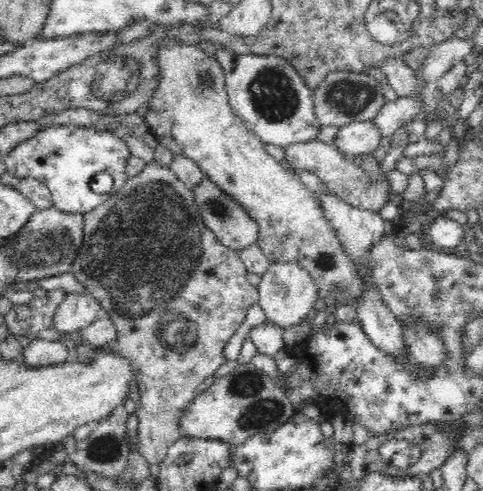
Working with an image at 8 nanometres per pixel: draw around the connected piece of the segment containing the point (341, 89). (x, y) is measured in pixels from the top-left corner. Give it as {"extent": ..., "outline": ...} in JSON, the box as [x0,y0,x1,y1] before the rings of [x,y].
{"extent":[315,72,387,126],"outline":[[[332,72],[316,89],[315,104],[319,122],[323,126],[347,126],[354,122],[371,122],[387,104],[387,97],[381,93],[381,84],[370,75]]]}

